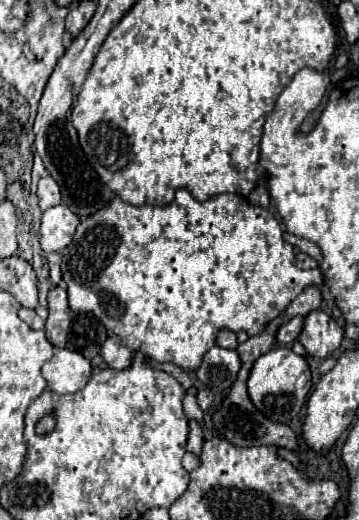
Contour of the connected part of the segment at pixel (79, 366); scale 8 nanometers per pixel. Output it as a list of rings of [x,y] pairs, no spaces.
[[[60,349],[42,365],[42,377],[54,393],[76,393],[84,389],[92,373],[90,361],[70,349]]]

